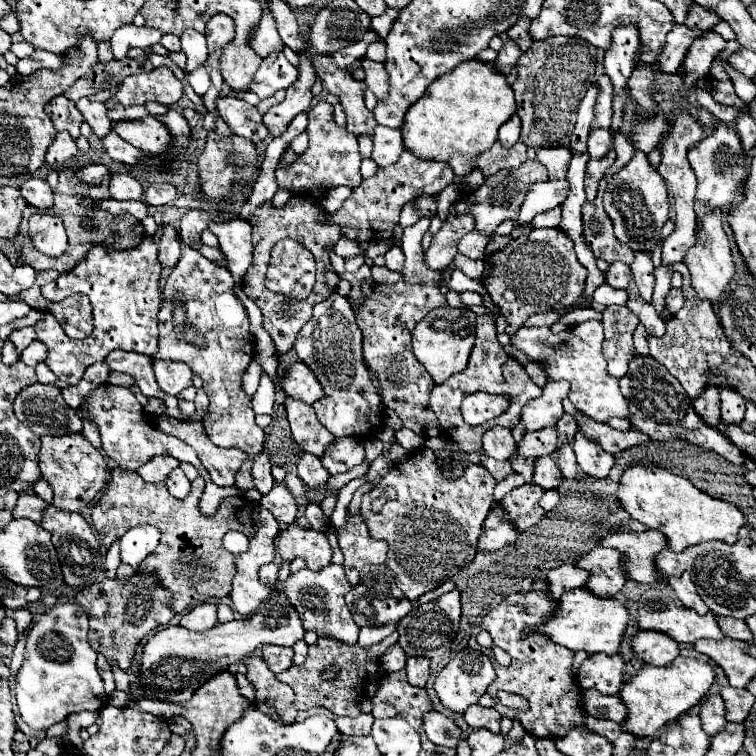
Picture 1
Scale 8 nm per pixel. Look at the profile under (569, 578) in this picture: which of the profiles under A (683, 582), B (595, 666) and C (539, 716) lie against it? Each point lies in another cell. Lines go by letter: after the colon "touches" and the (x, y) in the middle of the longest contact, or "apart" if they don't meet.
A: apart
B: apart
C: touches (551, 596)

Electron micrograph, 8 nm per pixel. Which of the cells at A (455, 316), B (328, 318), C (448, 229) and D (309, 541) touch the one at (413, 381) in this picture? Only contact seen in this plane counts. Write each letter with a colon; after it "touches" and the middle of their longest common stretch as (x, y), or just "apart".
A: touches (413, 349)
B: touches (362, 337)
C: touches (428, 266)
D: apart

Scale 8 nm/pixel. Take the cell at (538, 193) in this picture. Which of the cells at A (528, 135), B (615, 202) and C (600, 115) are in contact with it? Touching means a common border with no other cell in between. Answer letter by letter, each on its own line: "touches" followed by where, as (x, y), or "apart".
A: apart
B: apart
C: apart

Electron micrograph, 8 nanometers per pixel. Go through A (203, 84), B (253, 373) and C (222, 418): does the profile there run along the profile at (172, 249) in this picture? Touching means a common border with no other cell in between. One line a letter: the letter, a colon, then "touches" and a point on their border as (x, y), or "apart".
A: apart
B: apart
C: touches (179, 257)

